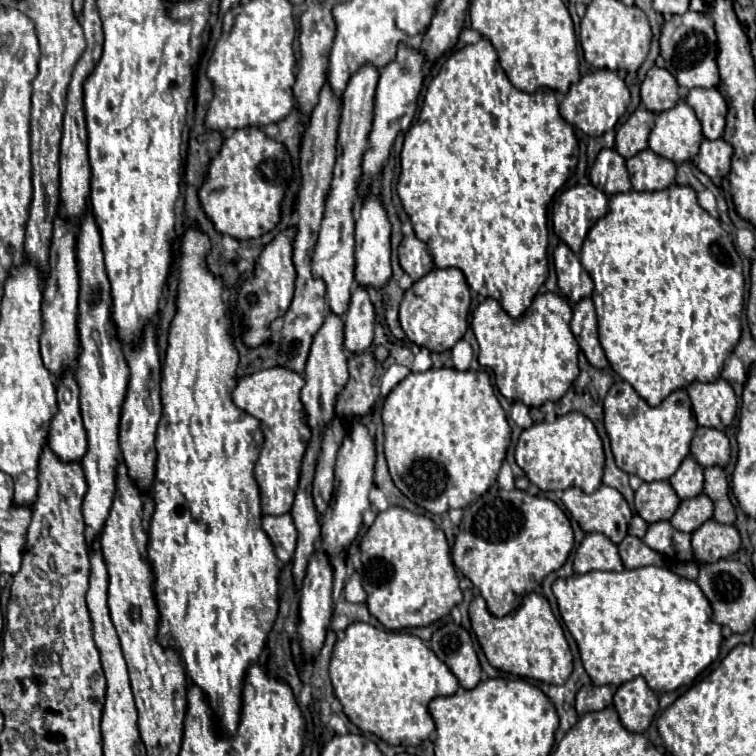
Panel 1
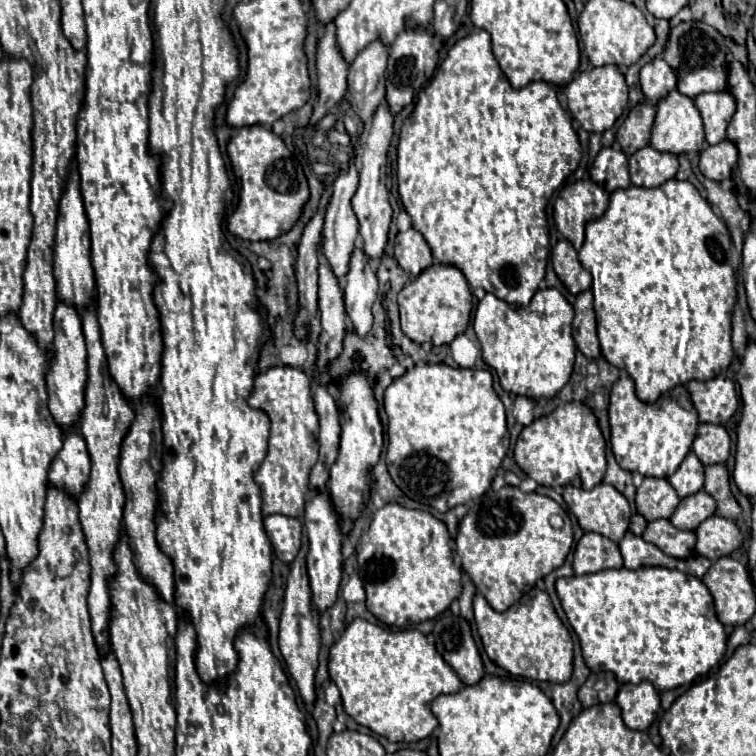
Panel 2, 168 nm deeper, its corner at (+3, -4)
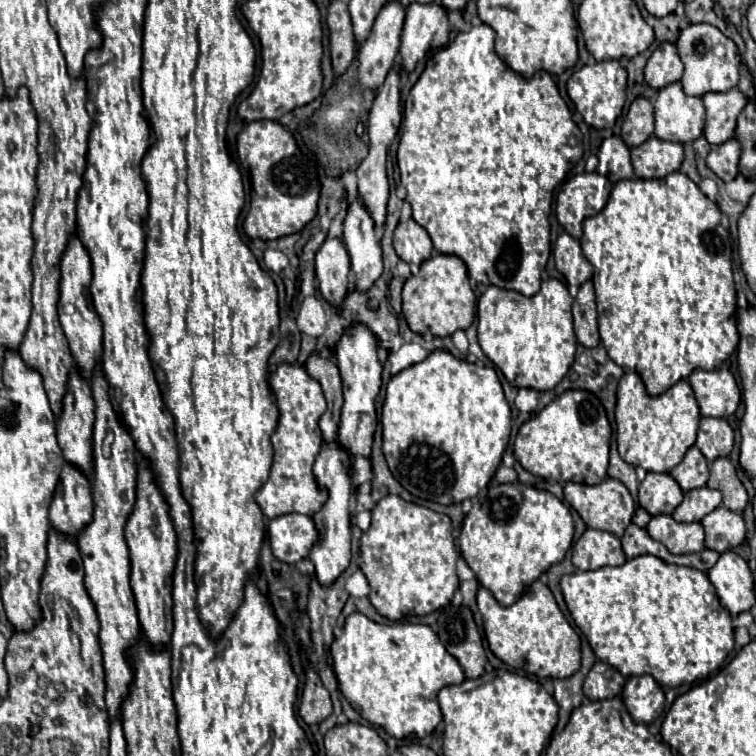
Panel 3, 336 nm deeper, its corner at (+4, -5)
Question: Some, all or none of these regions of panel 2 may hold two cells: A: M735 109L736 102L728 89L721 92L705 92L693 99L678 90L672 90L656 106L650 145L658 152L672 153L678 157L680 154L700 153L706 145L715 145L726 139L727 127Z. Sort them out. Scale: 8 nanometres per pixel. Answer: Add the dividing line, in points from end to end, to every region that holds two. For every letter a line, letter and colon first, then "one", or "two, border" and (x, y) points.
A: two, border (692, 99), (700, 115), (706, 144)

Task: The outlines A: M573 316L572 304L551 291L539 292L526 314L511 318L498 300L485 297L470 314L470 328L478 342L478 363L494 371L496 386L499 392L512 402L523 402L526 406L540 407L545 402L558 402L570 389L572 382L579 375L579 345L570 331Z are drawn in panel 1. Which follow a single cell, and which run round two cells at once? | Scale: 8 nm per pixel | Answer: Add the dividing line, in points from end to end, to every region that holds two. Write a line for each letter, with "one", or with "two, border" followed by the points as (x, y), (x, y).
A: one

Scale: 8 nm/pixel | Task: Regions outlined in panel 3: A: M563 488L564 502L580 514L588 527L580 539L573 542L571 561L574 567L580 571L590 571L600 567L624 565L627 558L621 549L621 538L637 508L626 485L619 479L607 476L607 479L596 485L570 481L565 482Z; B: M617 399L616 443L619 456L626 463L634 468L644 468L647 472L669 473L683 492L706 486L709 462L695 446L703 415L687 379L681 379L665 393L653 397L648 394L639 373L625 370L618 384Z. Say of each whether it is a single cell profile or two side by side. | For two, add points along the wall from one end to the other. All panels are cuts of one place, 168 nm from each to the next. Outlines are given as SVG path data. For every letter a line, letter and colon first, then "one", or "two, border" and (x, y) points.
A: two, border (588, 528), (607, 530), (620, 538)
B: two, border (694, 446), (683, 455), (669, 472)

